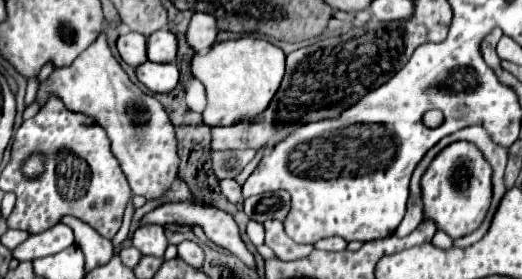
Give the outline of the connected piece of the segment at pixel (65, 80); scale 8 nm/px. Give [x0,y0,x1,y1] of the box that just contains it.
[36,34,180,200]

